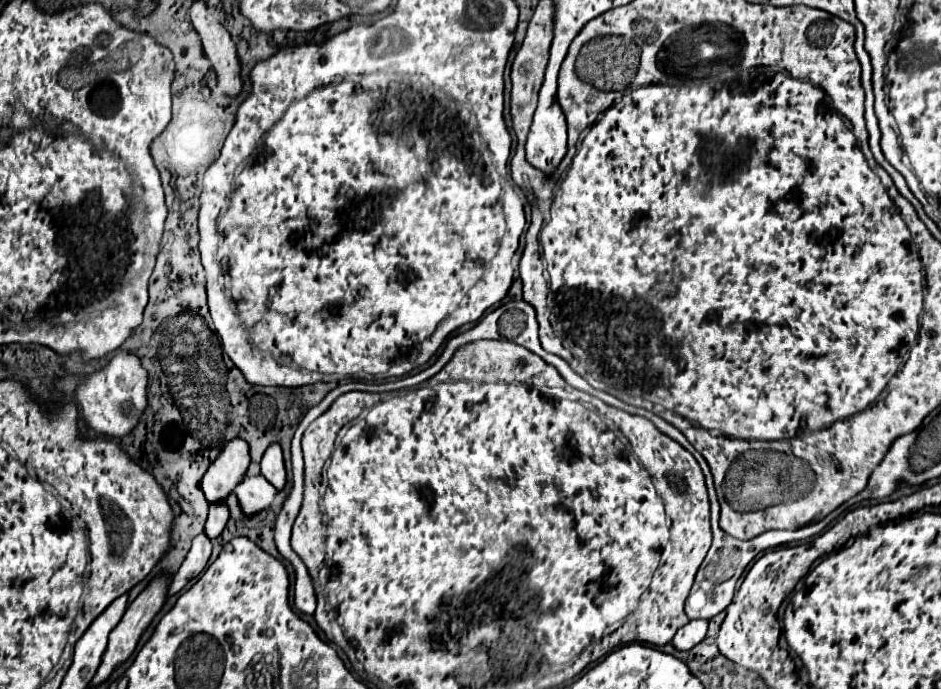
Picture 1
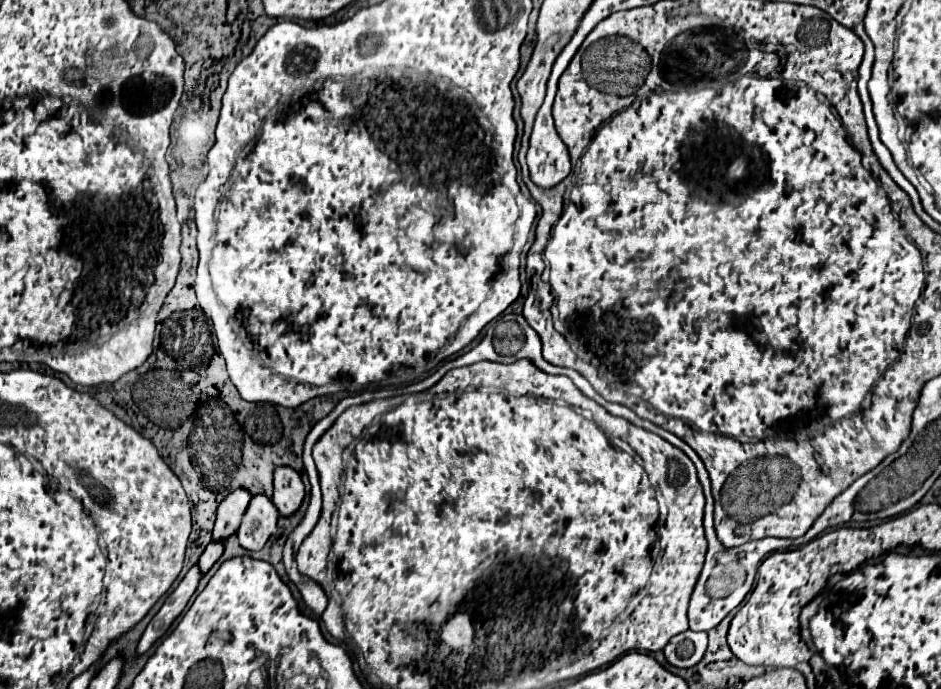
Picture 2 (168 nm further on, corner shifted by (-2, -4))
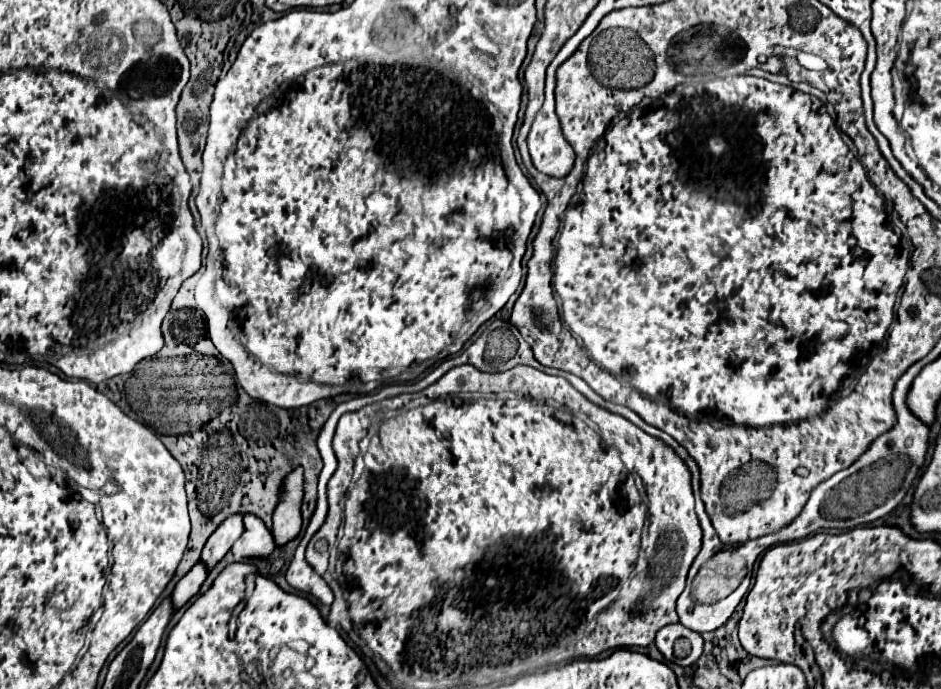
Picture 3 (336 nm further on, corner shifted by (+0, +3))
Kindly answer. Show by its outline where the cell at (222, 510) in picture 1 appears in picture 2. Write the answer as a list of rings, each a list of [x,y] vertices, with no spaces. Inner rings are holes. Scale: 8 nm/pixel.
[[[211,542],[211,544],[205,548],[205,552],[201,554],[199,562],[197,562],[201,574],[207,574],[207,572],[211,570],[211,566],[221,558],[221,554],[223,554],[223,546],[217,544],[217,542]]]

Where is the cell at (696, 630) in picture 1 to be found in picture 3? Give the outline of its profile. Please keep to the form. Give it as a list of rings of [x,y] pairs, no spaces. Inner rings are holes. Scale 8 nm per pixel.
[[[681,623],[663,627],[655,637],[655,645],[665,659],[681,667],[693,665],[703,653],[703,637]]]

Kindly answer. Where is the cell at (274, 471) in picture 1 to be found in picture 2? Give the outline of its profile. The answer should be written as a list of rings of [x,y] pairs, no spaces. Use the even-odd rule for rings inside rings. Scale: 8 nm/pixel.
[[[289,466],[277,468],[273,504],[279,516],[293,516],[301,508],[303,498],[305,498],[305,486],[303,486],[301,476]]]

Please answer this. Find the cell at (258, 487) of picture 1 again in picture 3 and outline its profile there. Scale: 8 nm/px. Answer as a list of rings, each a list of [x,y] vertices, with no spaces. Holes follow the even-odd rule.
[[[245,515],[243,523],[245,523],[245,533],[231,547],[235,561],[241,561],[245,557],[267,557],[275,547],[271,531],[257,515]]]

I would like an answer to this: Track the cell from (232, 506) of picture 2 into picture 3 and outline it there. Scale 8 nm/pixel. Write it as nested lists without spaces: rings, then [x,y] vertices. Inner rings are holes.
[[[229,515],[207,539],[203,547],[201,561],[211,569],[215,563],[223,559],[223,555],[231,549],[231,545],[241,537],[243,533],[243,515]]]

